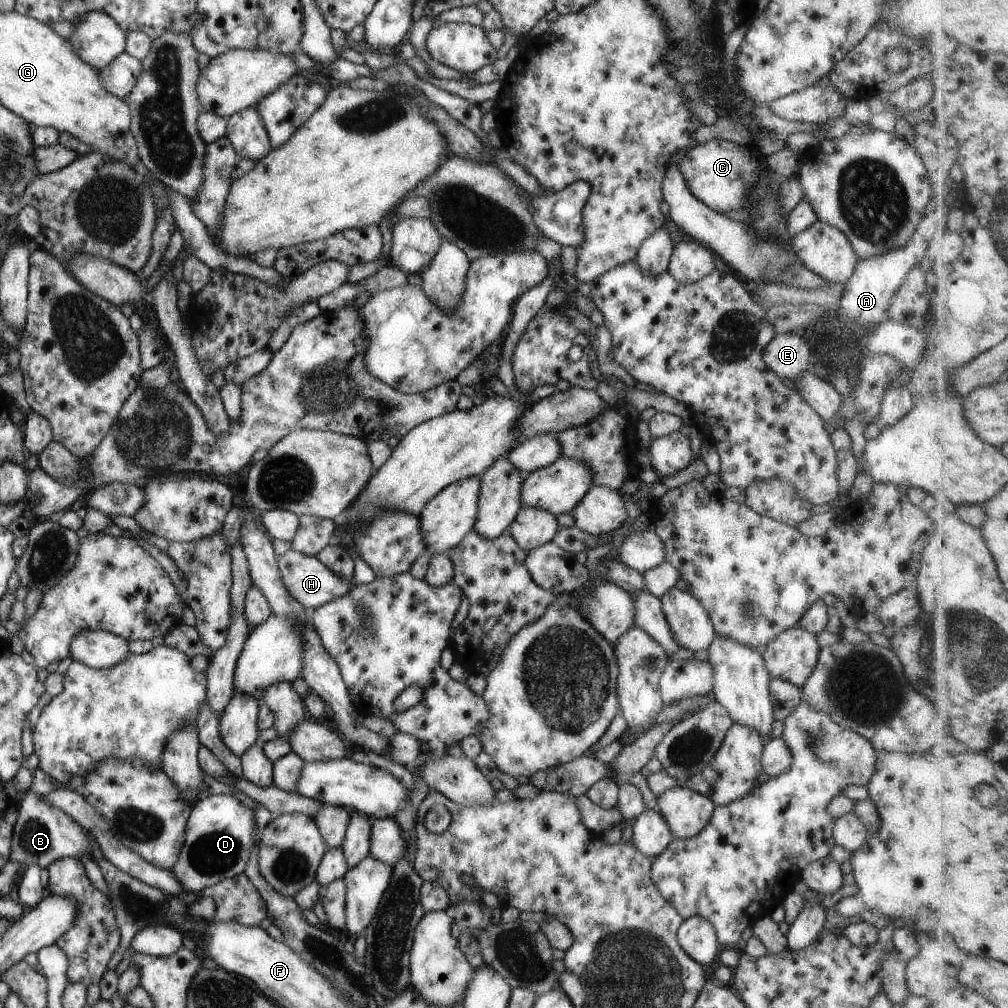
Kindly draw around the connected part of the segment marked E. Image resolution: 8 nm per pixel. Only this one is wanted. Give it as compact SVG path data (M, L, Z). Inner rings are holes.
M779 333L763 346L762 357L767 368L781 380L795 381L803 370L811 368L813 355L809 351L809 343L802 337Z

